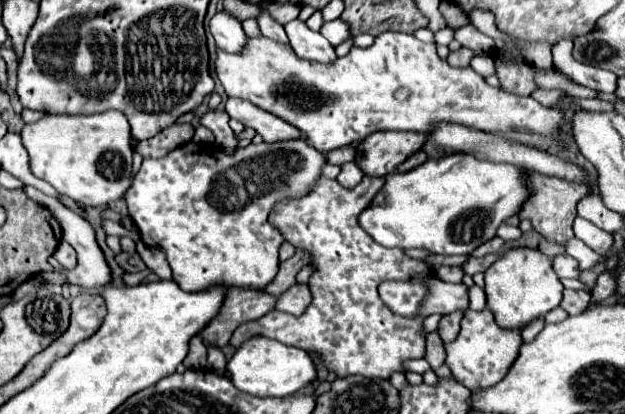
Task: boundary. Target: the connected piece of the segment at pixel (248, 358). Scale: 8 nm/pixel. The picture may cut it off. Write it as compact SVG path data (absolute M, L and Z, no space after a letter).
M256 336L256 338L246 340L236 350L236 354L228 360L226 368L230 370L232 384L238 390L248 392L252 396L260 396L260 398L290 396L316 380L316 366L304 350L294 348L294 346L286 346L278 340L264 338L264 336Z

